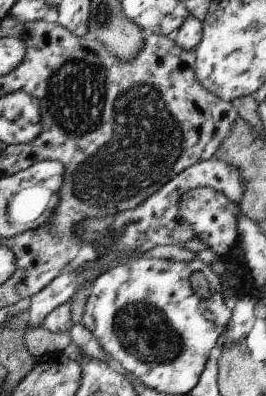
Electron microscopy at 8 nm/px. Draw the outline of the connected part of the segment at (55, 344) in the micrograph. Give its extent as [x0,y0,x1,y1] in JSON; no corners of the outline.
[23,326,72,360]

